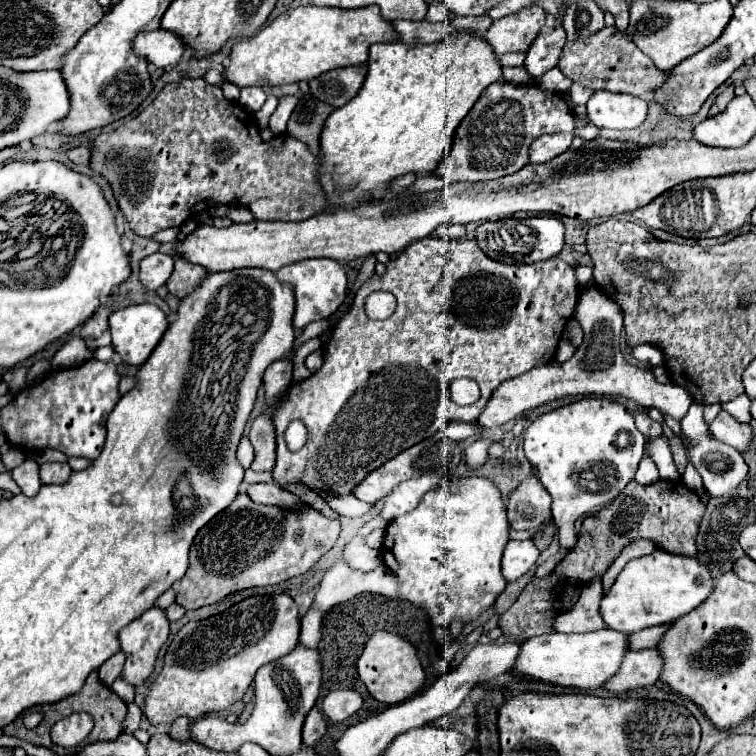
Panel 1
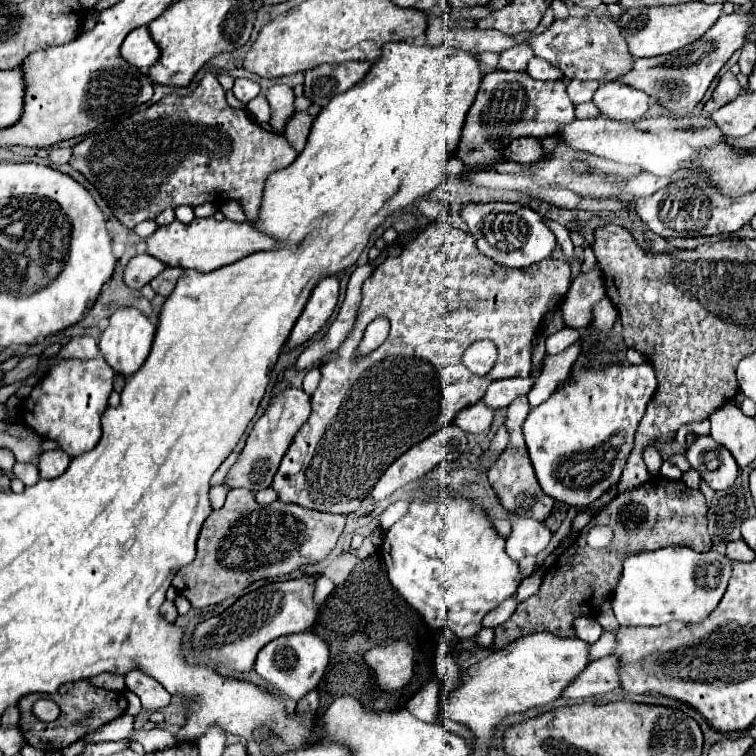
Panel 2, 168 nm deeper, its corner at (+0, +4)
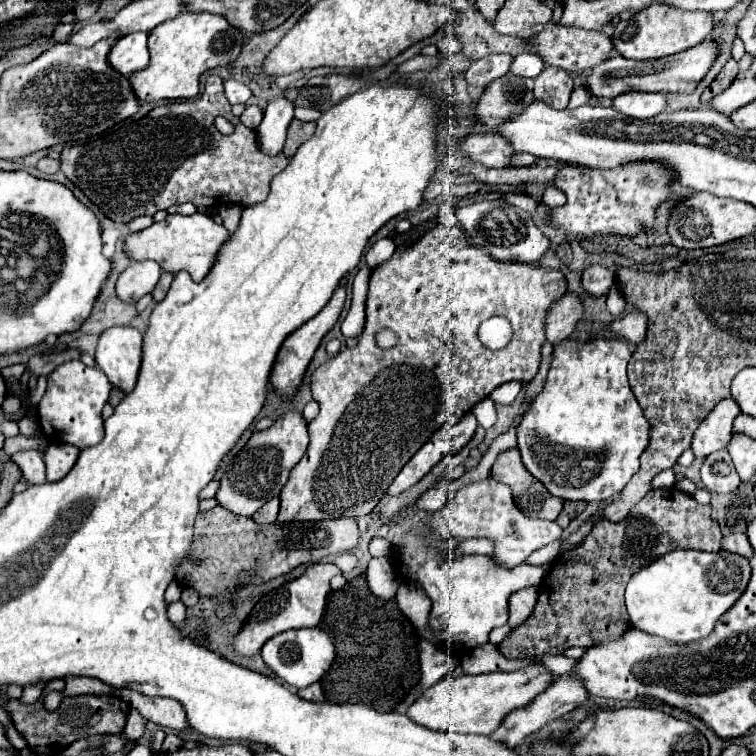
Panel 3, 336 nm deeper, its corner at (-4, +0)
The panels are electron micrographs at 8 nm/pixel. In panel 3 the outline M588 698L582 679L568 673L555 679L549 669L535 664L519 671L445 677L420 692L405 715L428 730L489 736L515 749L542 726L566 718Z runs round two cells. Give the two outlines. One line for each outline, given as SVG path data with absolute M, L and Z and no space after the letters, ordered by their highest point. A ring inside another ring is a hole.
M537 664L519 671L445 677L433 687L420 692L405 715L413 723L428 730L490 737L506 715L510 715L516 708L525 707L534 697L545 692L553 679L555 675L549 669Z
M568 673L561 675L558 679L553 679L550 687L546 688L545 692L534 697L525 707L516 708L516 710L510 712L510 715L506 715L505 720L502 720L498 728L495 728L490 738L496 742L505 743L507 747L515 749L530 734L534 734L543 728L542 726L546 726L548 723L552 724L553 721L559 720L559 718L566 718L569 712L581 706L588 698L589 694L582 679L569 676Z

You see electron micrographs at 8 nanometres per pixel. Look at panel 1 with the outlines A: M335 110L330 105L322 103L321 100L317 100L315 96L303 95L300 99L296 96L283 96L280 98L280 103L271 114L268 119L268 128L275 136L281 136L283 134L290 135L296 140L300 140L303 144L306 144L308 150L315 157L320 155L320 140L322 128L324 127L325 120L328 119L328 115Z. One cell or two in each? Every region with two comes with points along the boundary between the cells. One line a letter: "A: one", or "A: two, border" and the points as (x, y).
A: two, border (299, 99), (287, 119), (287, 133)

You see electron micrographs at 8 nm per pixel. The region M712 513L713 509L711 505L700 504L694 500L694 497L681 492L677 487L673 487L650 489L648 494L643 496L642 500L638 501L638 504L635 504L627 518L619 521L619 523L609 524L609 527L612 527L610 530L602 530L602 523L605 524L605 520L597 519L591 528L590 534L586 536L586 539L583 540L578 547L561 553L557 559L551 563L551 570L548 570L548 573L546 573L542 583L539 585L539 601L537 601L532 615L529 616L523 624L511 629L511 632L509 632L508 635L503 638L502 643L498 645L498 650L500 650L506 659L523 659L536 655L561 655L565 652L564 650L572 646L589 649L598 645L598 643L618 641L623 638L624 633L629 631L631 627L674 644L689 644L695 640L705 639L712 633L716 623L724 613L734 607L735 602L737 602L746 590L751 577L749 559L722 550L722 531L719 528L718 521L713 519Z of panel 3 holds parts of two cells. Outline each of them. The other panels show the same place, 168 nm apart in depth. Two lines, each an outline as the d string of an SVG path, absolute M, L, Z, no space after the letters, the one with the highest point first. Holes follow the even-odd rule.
M679 488L650 489L642 500L635 504L629 516L619 523L610 523L610 530L602 530L604 519L597 519L590 534L576 548L561 553L551 563L551 570L539 585L539 601L532 615L523 624L511 629L498 650L506 659L523 659L530 656L561 655L572 646L589 649L598 643L618 641L632 627L625 606L625 588L631 576L676 549L695 549L708 552L720 552L722 531L718 521L713 519L711 505L703 505L694 497L681 492Z
M676 549L654 559L648 567L631 576L625 588L625 606L632 627L674 644L689 644L705 639L712 633L724 613L734 607L750 582L749 559L731 552L708 552L695 549Z

